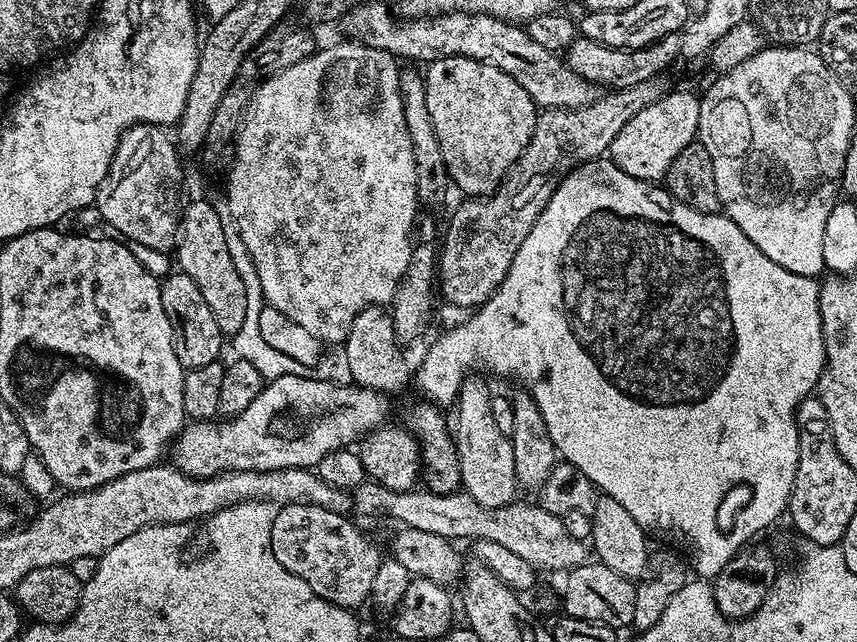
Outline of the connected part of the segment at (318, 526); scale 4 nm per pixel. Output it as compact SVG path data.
M285 504L277 507L274 526L270 526L270 546L274 550L274 558L290 570L290 574L298 574L326 602L336 604L339 608L356 610L360 603L371 597L371 583L378 573L382 552L379 552L350 521L344 512L331 512L322 506L313 504Z

